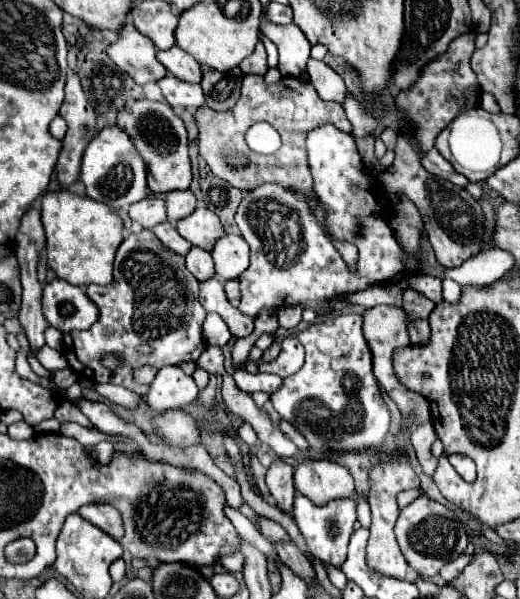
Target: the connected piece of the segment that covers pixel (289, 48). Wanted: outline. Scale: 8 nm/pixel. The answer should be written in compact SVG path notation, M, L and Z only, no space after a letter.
M261 21L261 33L279 49L279 71L283 77L305 77L311 45L301 31L293 33L293 25L269 25Z

